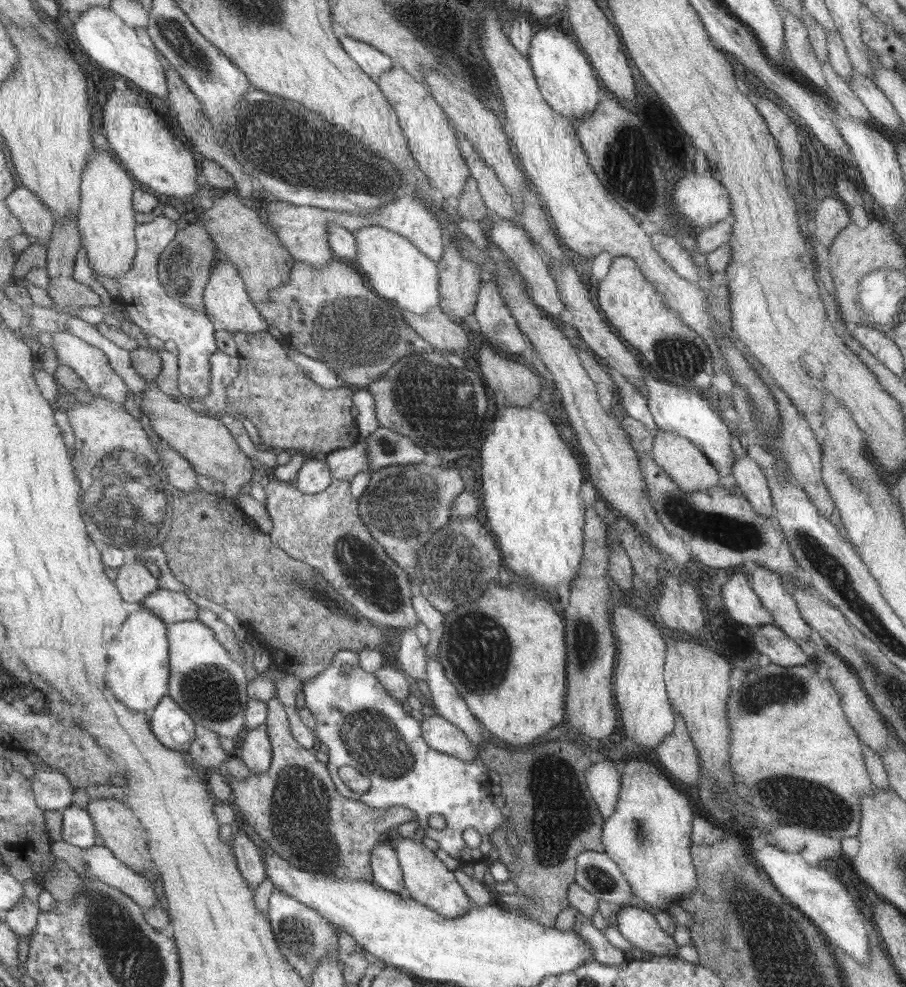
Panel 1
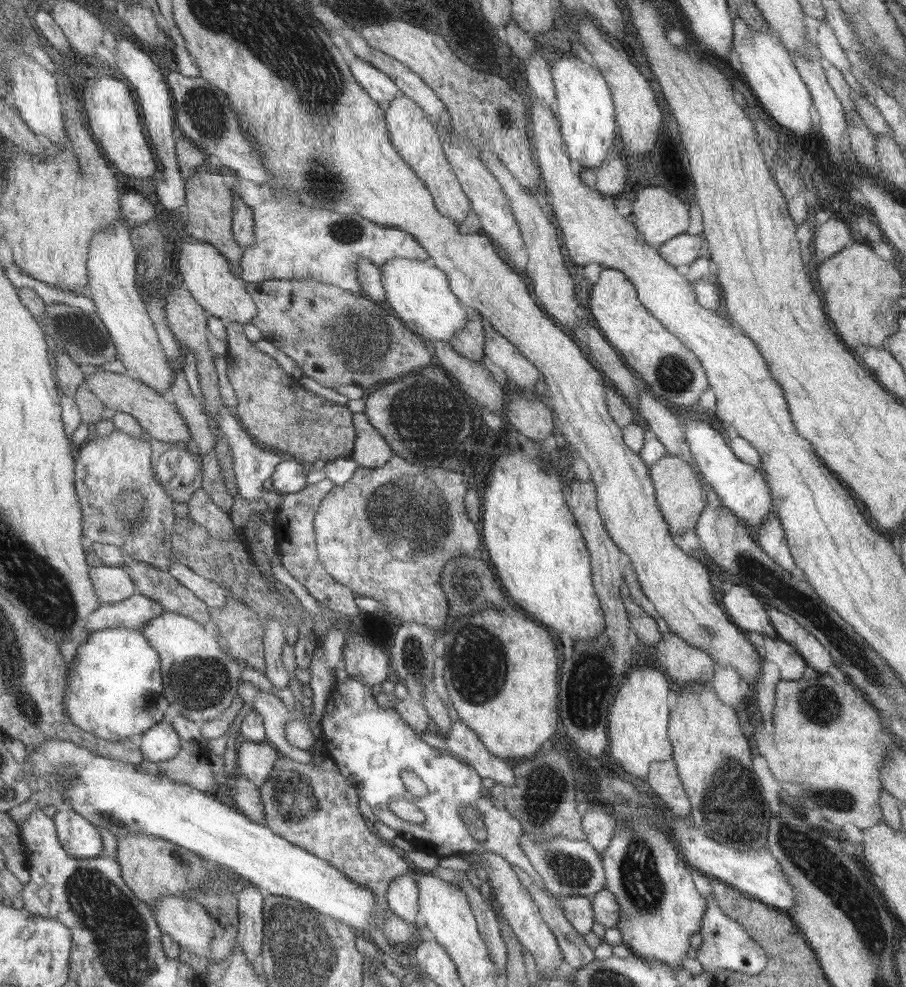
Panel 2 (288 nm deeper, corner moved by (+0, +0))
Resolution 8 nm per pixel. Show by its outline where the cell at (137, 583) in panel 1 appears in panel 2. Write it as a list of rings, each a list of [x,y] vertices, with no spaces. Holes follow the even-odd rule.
[[[115,566],[91,568],[91,580],[95,584],[95,592],[103,606],[125,602],[139,592],[135,580],[131,580],[131,576],[123,568]]]

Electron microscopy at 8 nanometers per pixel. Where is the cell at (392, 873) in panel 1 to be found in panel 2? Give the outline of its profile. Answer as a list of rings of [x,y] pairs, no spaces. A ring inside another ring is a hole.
[[[399,876],[391,884],[391,890],[389,890],[389,896],[387,896],[387,904],[403,920],[407,920],[411,924],[421,924],[419,898],[421,898],[419,882],[415,882],[411,876]]]

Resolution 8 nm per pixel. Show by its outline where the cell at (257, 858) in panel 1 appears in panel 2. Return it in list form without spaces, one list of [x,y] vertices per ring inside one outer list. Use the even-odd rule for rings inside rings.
[[[249,884],[239,892],[239,944],[247,958],[255,964],[257,956],[265,952],[265,898],[259,886]]]

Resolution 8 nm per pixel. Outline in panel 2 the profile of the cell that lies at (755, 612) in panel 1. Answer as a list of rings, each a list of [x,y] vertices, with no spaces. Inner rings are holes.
[[[735,584],[727,590],[723,606],[727,606],[725,610],[731,620],[739,626],[739,630],[757,632],[763,638],[775,640],[775,626],[767,620],[769,614],[765,614],[765,608],[757,600],[757,596],[753,596],[753,592],[743,584]]]

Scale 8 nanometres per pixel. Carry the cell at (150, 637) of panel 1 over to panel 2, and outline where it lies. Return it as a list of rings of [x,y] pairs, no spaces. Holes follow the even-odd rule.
[[[111,628],[93,632],[89,642],[77,648],[75,660],[69,664],[69,682],[67,682],[67,698],[65,710],[71,720],[87,732],[97,734],[109,742],[121,740],[139,740],[157,724],[165,722],[165,712],[169,710],[171,702],[167,698],[165,682],[163,682],[163,658],[159,650],[151,648],[151,642],[143,636],[143,630],[125,630],[125,628]]]

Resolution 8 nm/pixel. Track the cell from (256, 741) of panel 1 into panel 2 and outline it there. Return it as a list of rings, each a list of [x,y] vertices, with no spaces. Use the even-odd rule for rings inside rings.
[[[241,742],[237,746],[237,770],[257,788],[265,786],[279,762],[279,750],[269,742]]]

